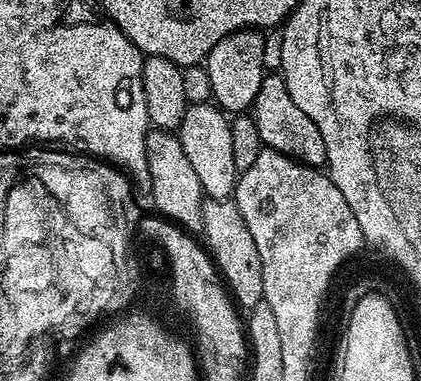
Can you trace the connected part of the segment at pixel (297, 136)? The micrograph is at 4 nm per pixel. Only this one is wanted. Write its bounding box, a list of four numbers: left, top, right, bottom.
[250,73,327,167]

